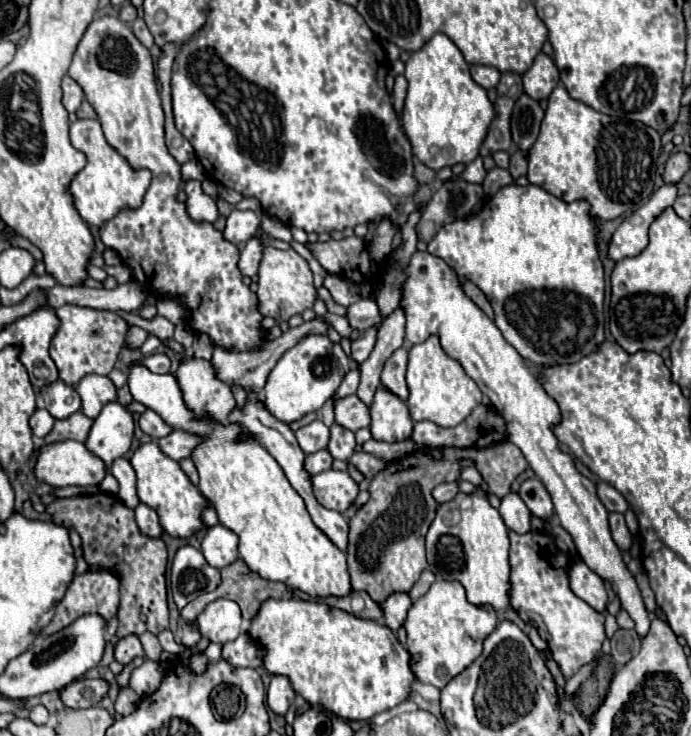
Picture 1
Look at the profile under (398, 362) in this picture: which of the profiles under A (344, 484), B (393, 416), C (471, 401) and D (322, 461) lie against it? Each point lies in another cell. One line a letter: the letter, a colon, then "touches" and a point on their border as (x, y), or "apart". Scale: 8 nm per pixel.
A: apart
B: touches (392, 393)
C: touches (405, 377)
D: apart

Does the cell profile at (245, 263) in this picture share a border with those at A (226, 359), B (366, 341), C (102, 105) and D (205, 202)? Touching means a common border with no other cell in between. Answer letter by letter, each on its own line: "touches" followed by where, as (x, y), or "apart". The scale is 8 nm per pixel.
A: apart
B: apart
C: touches (237, 262)
D: apart

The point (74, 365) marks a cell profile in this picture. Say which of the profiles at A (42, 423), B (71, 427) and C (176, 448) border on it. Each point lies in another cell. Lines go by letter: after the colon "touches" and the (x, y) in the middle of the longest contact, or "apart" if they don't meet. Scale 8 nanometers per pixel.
A: apart
B: apart
C: apart

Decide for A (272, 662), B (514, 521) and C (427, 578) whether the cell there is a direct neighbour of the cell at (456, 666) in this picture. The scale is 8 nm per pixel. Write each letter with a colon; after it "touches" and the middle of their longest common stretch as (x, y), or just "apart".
A: touches (408, 661)
B: apart
C: touches (426, 591)

